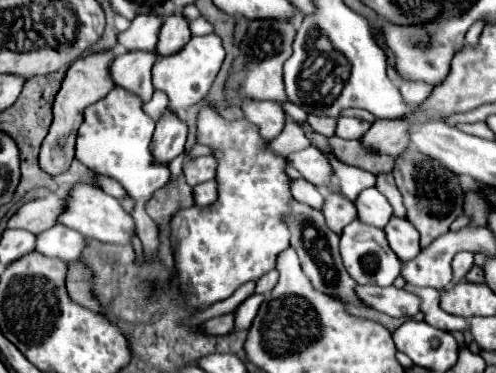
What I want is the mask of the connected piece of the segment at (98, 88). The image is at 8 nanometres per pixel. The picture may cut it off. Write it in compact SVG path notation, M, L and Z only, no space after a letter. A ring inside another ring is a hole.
M105 50L105 52L93 52L85 58L75 60L69 70L65 72L65 78L61 82L61 88L53 100L53 124L49 128L49 134L43 140L41 146L41 154L39 154L39 166L55 176L61 174L69 168L71 160L75 158L75 132L79 130L79 124L83 122L83 108L87 108L87 104L93 104L95 100L101 100L115 84L111 80L109 74L109 64L115 58L113 50Z

